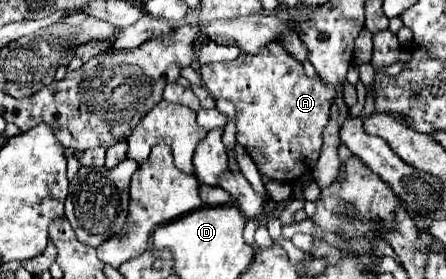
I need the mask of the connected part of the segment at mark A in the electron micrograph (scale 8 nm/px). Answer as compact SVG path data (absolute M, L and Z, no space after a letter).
M280 43L268 45L266 49L262 49L262 51L256 53L256 55L244 55L244 53L240 53L238 59L228 61L228 63L204 65L204 67L200 69L200 75L202 75L204 87L210 91L210 95L212 95L214 99L228 99L228 101L234 103L234 107L236 107L236 141L248 151L248 155L252 157L252 161L256 163L256 167L258 167L260 173L264 173L264 175L268 175L268 177L272 177L272 179L276 179L276 181L294 181L294 179L298 179L300 175L304 175L304 173L308 173L310 169L316 167L316 161L318 161L320 149L322 149L322 139L324 139L324 137L322 137L322 131L324 131L324 127L326 127L326 123L328 123L328 117L330 117L330 107L332 107L332 99L334 99L334 89L330 89L330 85L322 85L318 79L308 79L306 73L304 73L302 63L296 61Z

